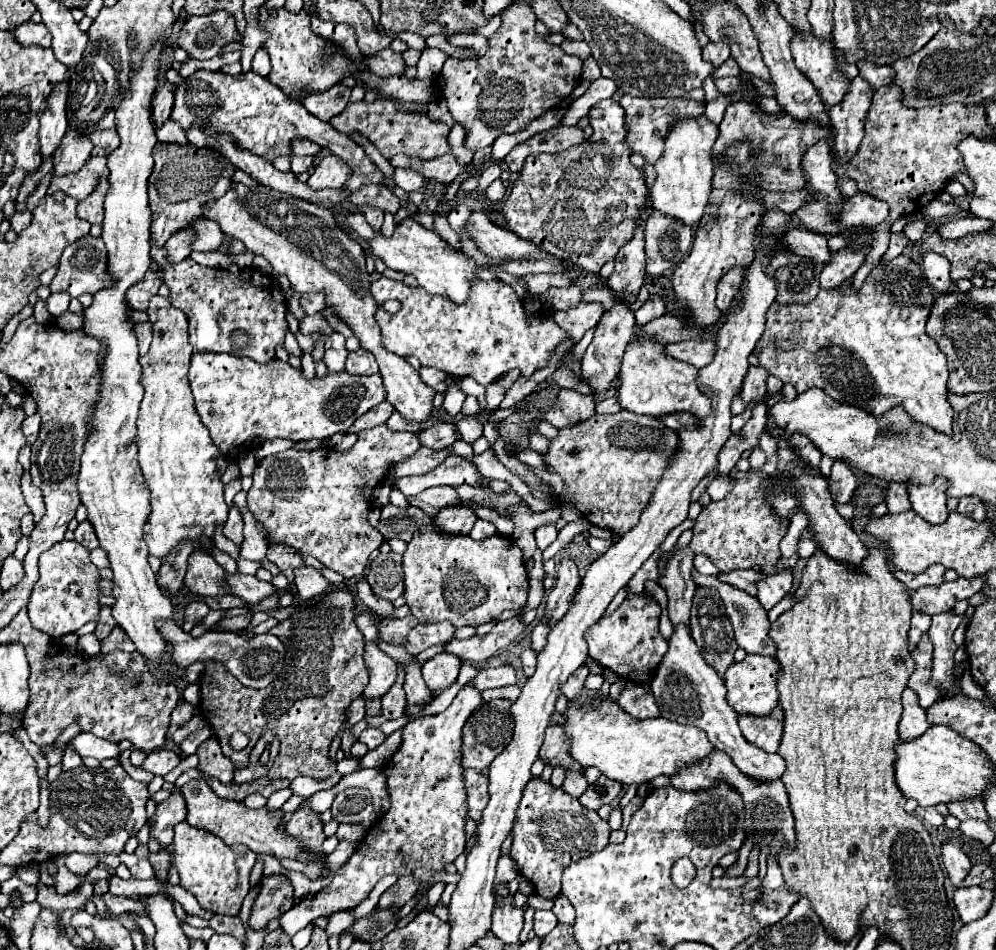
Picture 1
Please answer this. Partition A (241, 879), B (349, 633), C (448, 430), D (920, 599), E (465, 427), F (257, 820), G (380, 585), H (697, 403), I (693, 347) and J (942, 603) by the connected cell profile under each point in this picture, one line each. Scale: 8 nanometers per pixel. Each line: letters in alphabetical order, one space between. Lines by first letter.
A
B
C
D J
E
F
G
H
I

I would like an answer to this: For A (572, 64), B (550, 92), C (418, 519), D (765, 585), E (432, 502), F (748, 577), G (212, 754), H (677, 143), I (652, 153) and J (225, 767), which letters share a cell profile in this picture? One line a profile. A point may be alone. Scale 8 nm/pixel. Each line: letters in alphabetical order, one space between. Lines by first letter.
A B
C
D
E
F
G J
H
I

